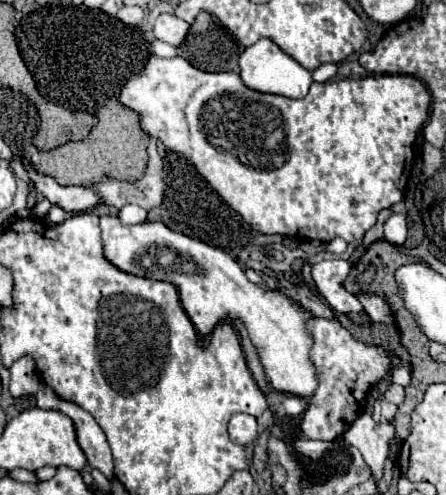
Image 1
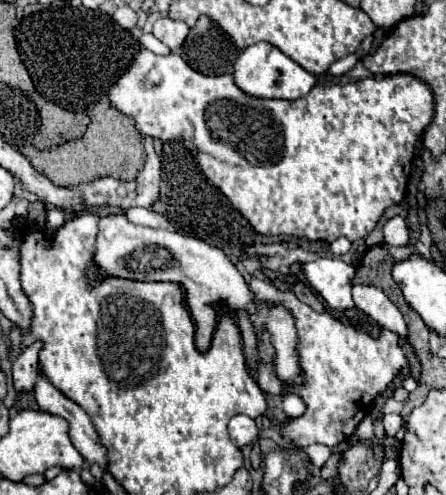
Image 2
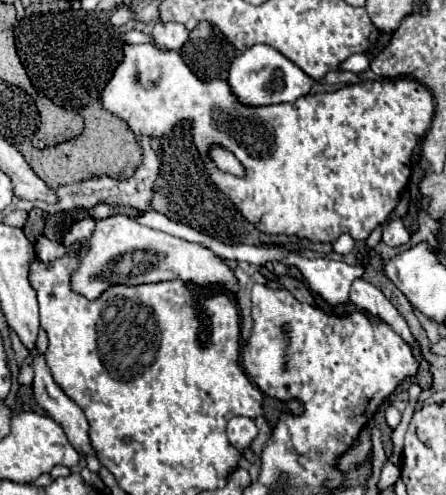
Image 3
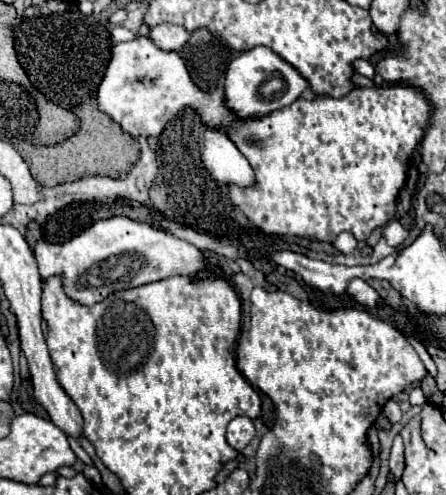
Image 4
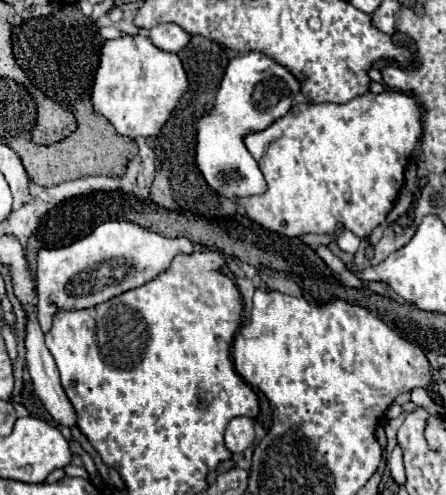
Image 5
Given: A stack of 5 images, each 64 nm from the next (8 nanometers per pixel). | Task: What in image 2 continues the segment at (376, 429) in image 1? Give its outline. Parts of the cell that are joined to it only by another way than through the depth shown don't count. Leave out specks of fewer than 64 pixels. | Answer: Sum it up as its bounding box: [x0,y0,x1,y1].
[350,414,402,444]

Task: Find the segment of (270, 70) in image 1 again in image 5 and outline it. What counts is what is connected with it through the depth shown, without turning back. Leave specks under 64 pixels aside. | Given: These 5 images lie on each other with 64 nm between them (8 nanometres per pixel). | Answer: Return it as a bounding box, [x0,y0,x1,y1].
[196,52,300,202]

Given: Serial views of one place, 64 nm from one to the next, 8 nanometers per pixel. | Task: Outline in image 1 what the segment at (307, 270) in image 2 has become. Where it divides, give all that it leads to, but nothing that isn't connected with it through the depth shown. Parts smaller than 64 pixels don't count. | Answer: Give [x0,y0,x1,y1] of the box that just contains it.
[312,258,362,312]

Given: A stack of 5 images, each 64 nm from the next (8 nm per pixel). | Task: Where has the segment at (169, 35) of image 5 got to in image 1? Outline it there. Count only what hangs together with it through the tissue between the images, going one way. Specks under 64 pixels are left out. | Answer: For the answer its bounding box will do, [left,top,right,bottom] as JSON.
[154,14,190,46]

